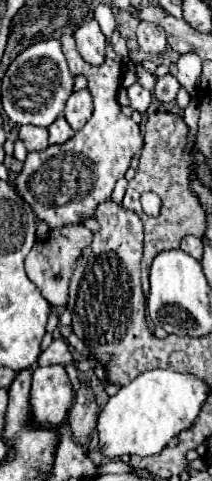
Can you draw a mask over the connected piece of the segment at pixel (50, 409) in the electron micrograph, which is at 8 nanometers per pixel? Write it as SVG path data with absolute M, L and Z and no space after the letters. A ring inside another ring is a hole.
M63 366L37 368L31 384L31 424L35 428L55 428L71 408L71 382Z

